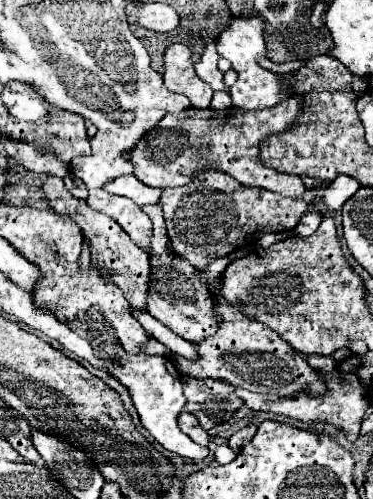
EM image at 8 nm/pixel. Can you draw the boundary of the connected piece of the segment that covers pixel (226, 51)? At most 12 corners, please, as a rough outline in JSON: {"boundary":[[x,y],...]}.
{"boundary":[[259,17],[231,19],[217,53],[233,63],[229,95],[239,111],[287,99],[283,79],[257,65],[265,55]]}

